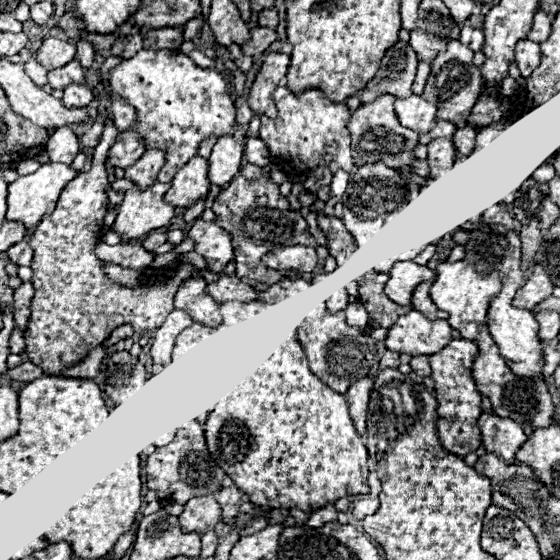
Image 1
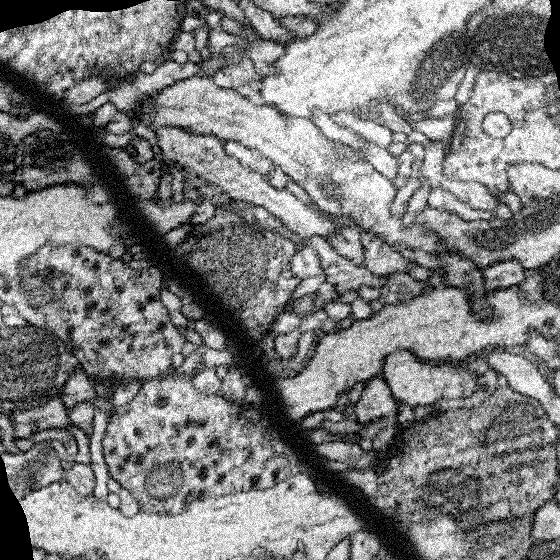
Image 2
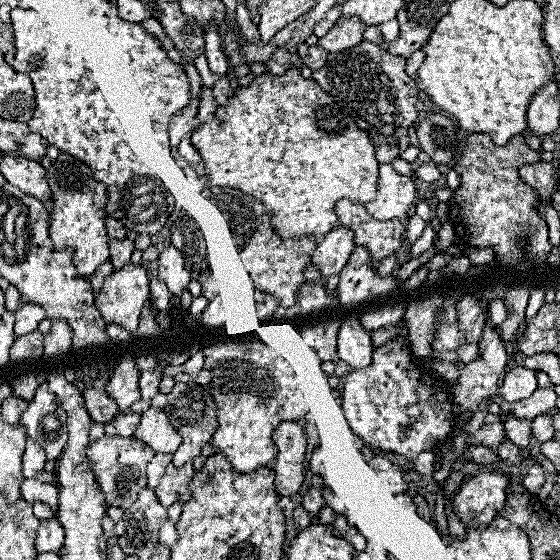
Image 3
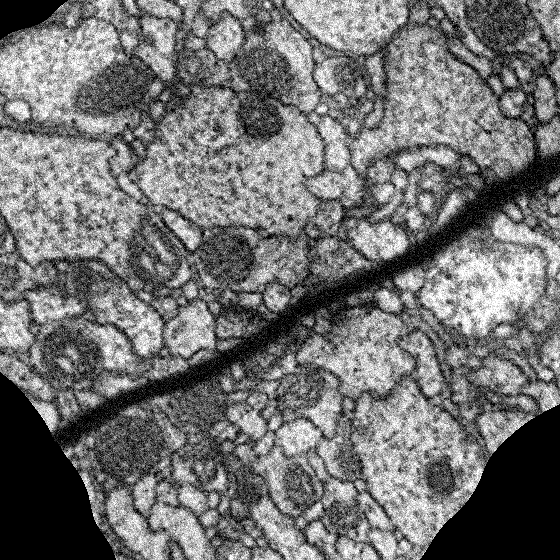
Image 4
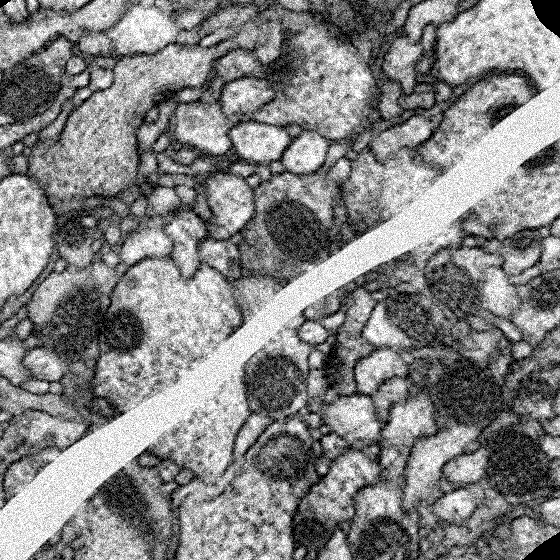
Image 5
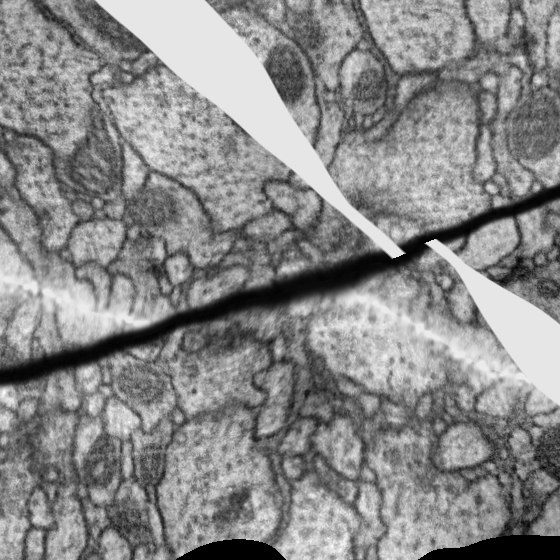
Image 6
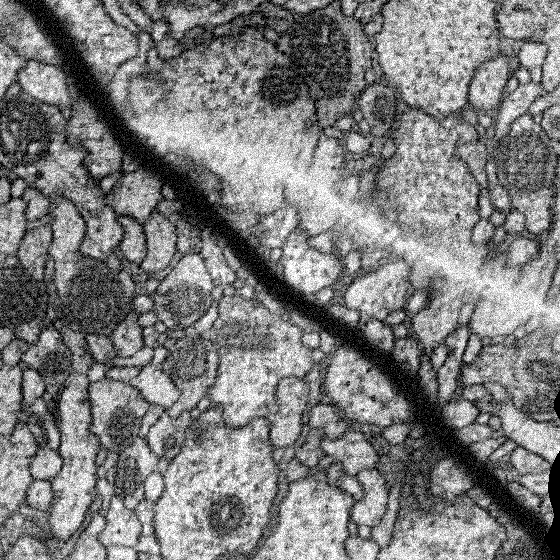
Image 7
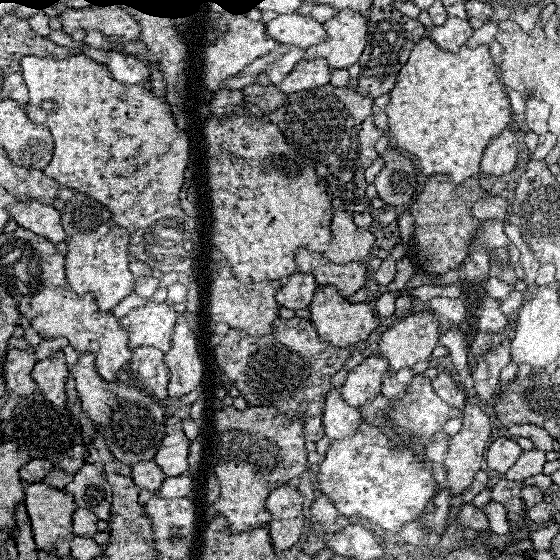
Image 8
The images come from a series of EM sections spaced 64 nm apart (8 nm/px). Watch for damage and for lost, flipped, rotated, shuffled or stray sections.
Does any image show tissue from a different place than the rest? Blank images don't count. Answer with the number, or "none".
2

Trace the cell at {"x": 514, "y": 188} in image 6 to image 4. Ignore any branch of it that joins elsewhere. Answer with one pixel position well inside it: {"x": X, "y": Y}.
{"x": 524, "y": 69}

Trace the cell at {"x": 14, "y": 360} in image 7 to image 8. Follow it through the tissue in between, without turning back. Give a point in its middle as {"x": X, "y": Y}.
{"x": 58, "y": 480}

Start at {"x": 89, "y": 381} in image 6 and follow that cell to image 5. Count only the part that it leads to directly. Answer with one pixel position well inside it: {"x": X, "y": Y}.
{"x": 478, "y": 348}

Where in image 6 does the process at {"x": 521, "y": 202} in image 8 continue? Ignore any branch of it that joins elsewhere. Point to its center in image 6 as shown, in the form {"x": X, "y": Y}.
{"x": 537, "y": 127}

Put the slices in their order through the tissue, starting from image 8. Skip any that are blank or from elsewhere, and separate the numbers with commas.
8, 3, 7, 5, 4, 1, 6

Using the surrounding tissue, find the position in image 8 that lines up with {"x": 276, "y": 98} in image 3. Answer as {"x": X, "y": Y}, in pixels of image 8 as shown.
{"x": 222, "y": 143}

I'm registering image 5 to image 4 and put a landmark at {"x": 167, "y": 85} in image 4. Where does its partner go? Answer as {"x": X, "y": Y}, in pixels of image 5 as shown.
{"x": 95, "y": 419}

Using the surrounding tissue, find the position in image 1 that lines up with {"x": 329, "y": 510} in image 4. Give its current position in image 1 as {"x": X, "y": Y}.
{"x": 443, "y": 44}

